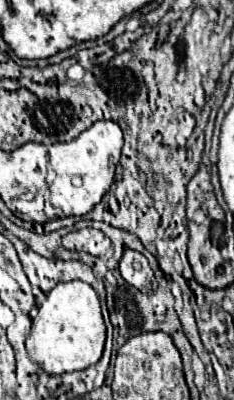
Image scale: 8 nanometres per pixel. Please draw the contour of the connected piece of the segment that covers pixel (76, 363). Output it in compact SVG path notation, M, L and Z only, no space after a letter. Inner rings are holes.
M67 281L59 283L39 307L37 317L32 319L31 333L26 338L25 346L29 357L47 373L69 373L81 371L89 365L95 365L101 359L106 340L106 326L101 315L101 305L95 289L85 281Z

